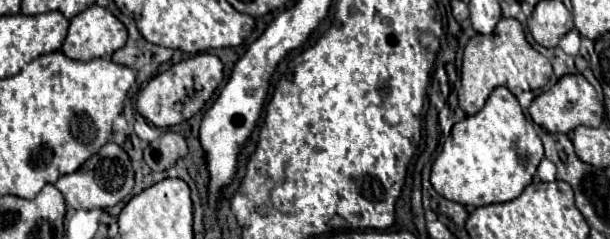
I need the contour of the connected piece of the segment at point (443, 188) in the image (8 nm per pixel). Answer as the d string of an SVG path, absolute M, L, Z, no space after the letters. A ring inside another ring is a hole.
M496 87L476 115L468 115L452 127L432 165L430 181L442 197L466 207L506 203L532 183L542 159L544 149L534 123L524 117L518 99L506 87Z

